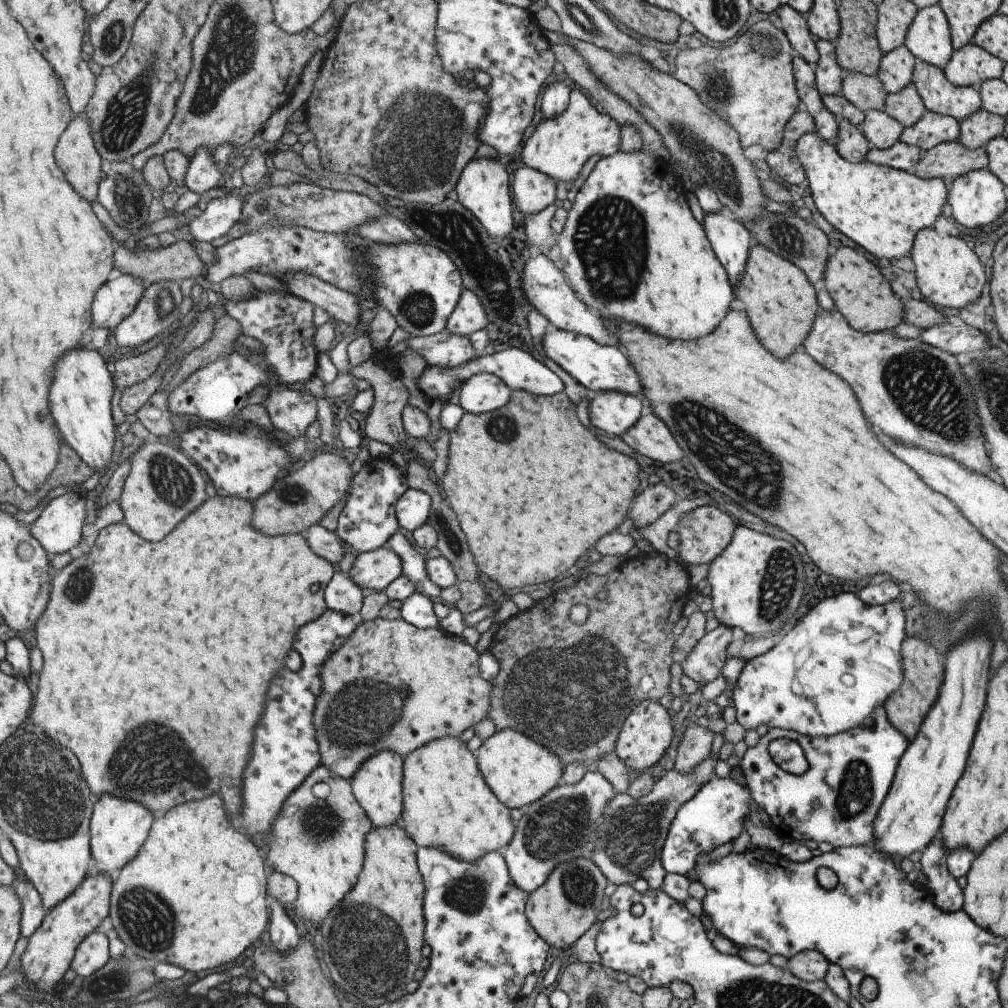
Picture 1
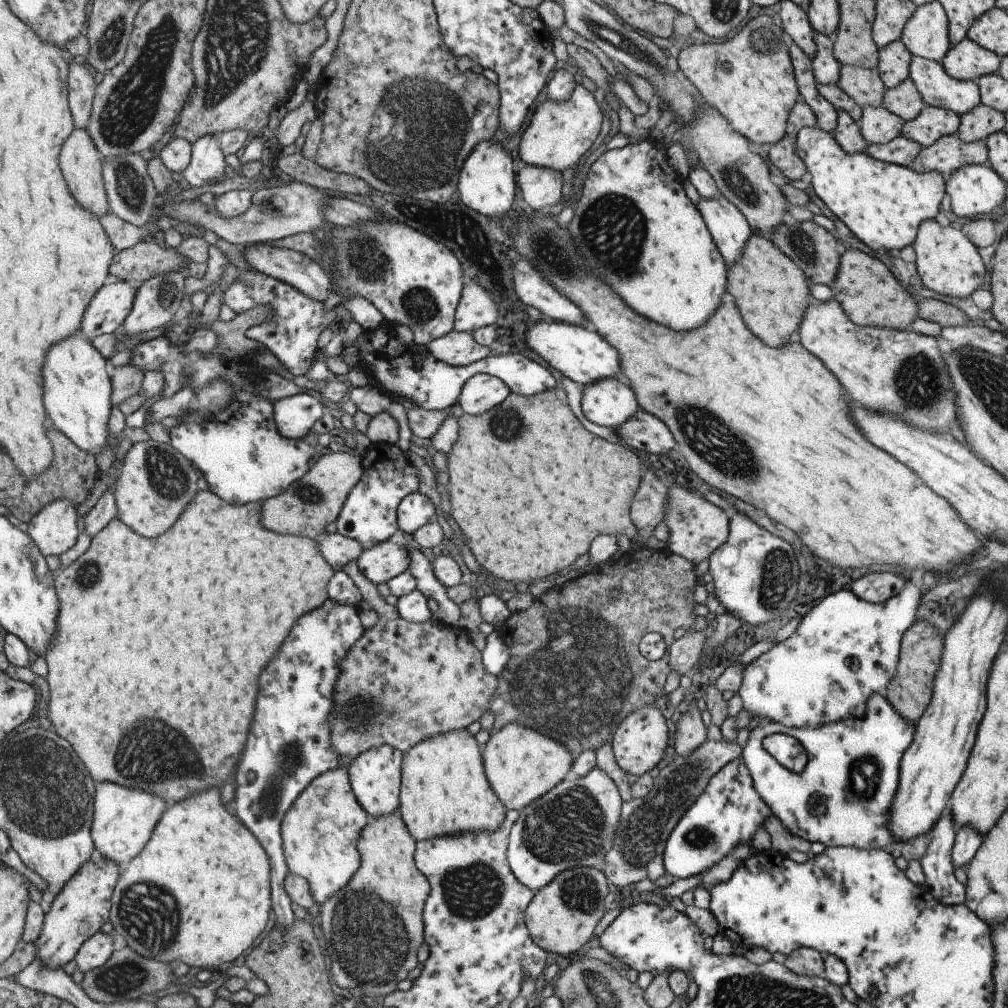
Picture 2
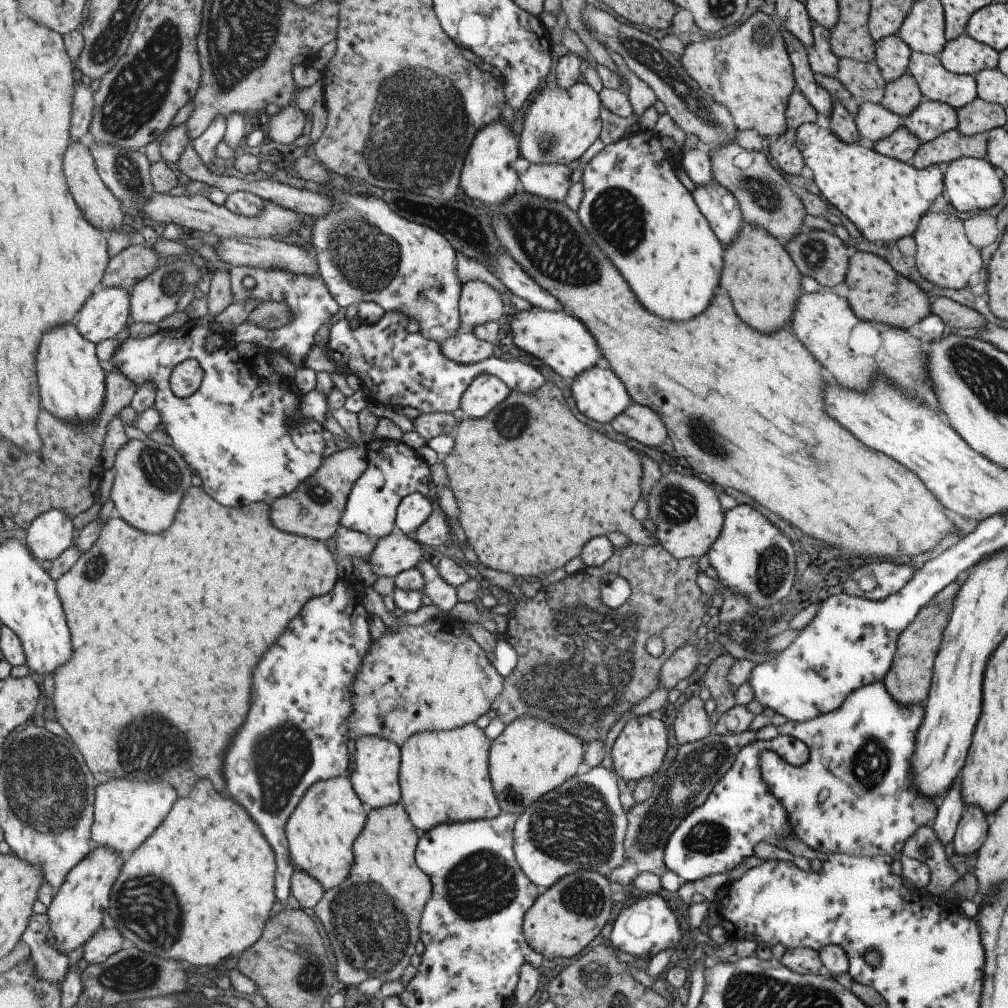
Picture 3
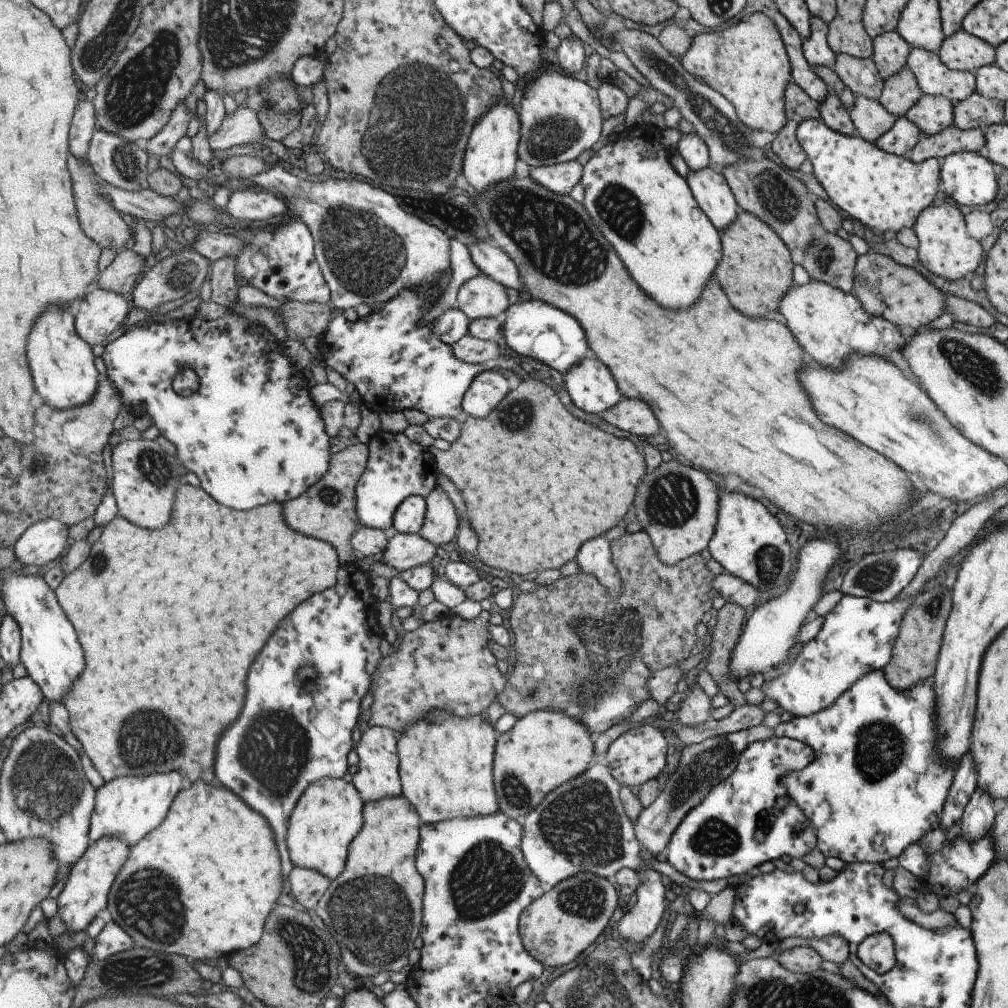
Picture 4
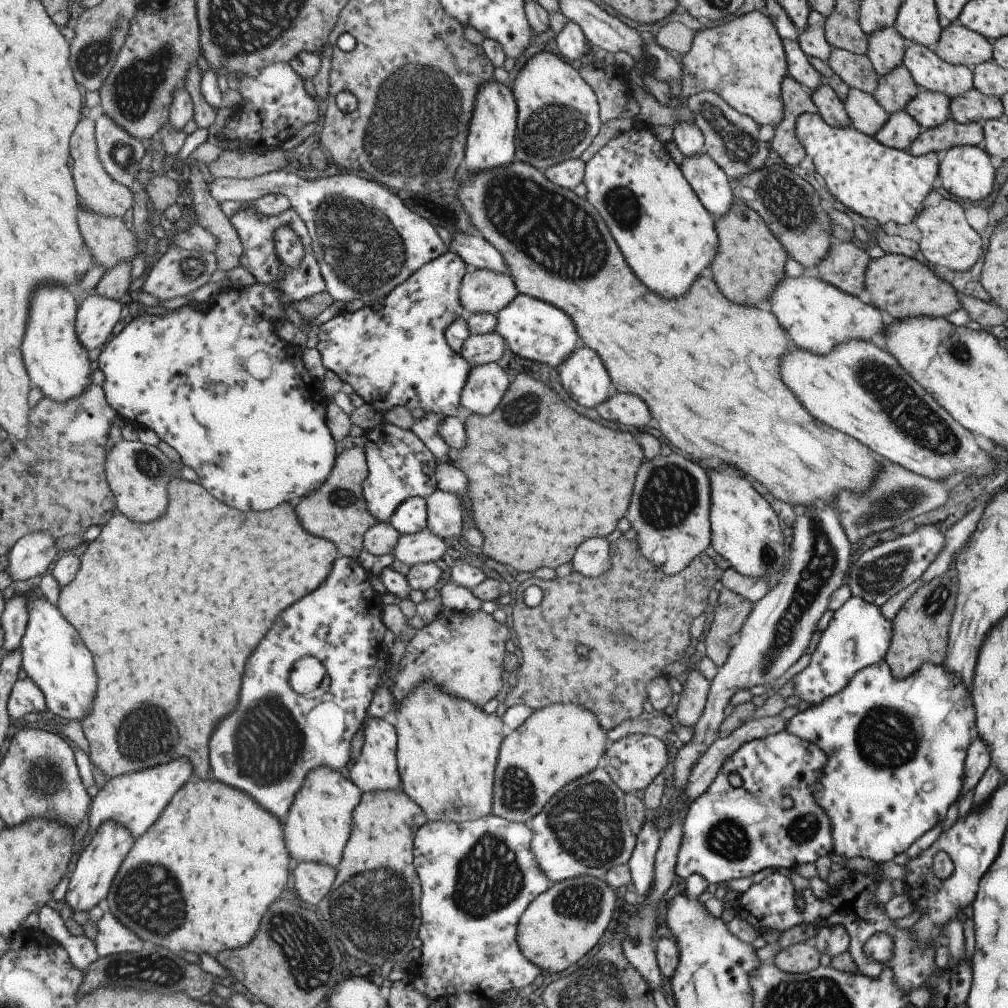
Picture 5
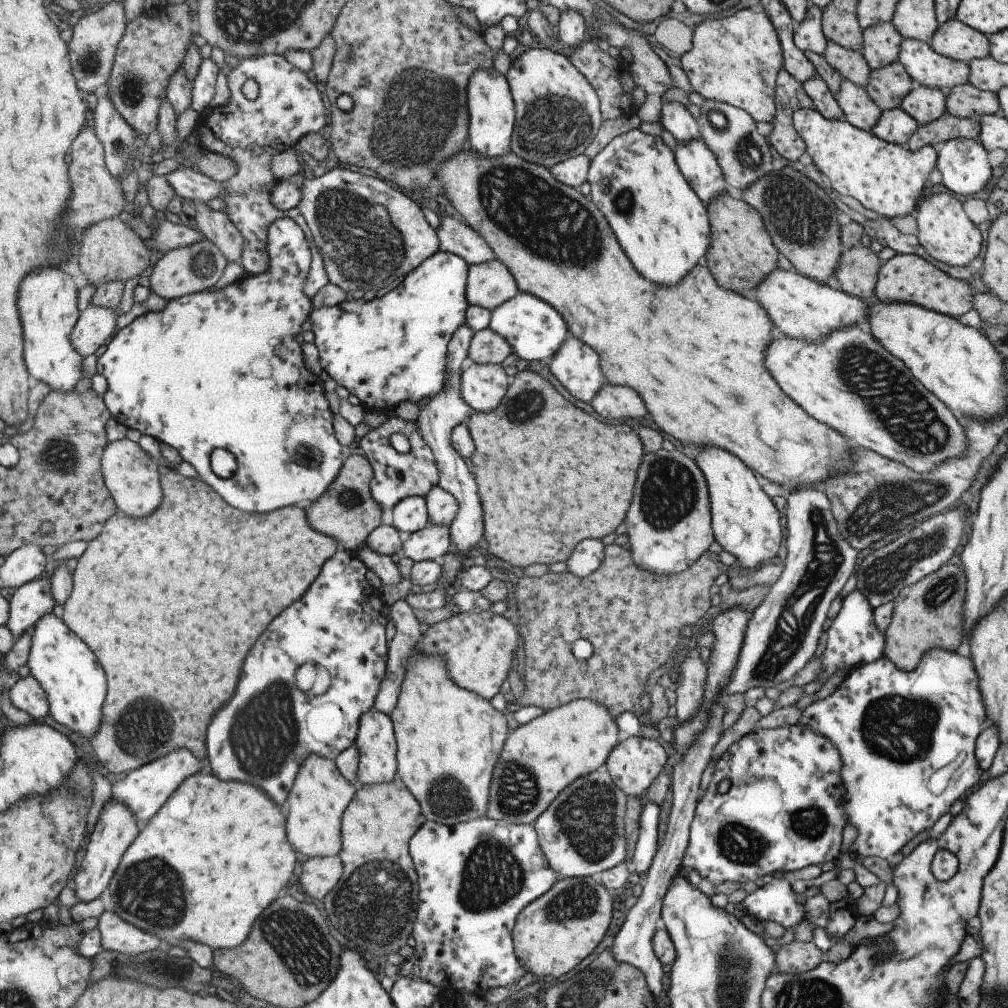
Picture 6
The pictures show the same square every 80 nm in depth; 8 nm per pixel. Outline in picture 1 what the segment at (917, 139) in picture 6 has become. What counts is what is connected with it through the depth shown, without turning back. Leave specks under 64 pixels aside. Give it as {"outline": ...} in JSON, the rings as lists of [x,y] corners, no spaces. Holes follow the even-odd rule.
{"outline":[[[958,141],[939,142],[935,148],[922,153],[915,164],[913,174],[919,178],[939,178],[949,184],[950,181],[967,172],[986,169],[988,164],[984,148],[967,150]]]}

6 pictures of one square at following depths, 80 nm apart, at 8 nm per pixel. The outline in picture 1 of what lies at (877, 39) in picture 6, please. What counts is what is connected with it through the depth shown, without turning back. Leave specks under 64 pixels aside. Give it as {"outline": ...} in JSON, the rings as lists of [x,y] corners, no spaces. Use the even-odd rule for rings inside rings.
{"outline":[[[904,45],[882,54],[876,76],[886,94],[895,94],[912,82],[915,61]]]}

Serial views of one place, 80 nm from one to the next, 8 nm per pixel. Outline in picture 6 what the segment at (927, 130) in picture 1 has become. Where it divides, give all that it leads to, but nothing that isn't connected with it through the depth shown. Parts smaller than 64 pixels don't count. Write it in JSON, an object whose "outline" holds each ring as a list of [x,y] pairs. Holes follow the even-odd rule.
{"outline":[[[915,85],[900,100],[901,110],[918,125],[929,124],[938,119],[946,110],[944,94],[938,88]]]}

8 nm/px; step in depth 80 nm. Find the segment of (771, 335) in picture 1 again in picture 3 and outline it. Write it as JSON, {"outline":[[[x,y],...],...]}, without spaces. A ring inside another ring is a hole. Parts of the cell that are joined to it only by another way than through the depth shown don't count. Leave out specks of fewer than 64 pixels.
{"outline":[[[743,221],[732,243],[724,246],[718,285],[728,294],[736,315],[760,333],[789,326],[792,308],[802,292],[799,279],[800,272],[779,240],[755,223]]]}

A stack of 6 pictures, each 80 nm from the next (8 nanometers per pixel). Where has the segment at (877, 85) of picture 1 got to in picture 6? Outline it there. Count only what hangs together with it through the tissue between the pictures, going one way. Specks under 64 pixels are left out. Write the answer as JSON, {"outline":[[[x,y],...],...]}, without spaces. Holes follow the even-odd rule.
{"outline":[[[826,41],[821,56],[842,79],[850,80],[853,84],[864,88],[870,68],[859,51],[843,48],[833,41]]]}

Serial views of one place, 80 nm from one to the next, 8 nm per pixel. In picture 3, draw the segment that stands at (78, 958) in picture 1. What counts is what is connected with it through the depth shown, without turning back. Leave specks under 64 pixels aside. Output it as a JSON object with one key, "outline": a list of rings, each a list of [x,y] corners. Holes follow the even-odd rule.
{"outline":[[[116,926],[103,928],[85,944],[83,958],[88,964],[105,962],[110,956],[123,950],[123,944],[125,944],[125,937]]]}

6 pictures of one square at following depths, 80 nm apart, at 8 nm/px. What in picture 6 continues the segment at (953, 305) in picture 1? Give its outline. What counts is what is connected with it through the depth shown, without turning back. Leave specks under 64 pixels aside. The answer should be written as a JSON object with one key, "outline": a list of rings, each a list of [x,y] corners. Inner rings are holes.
{"outline":[[[935,192],[924,196],[916,206],[913,215],[918,230],[916,234],[918,243],[933,260],[951,266],[965,266],[981,250],[981,242],[983,242],[981,234],[977,226],[967,218],[962,203],[953,194]]]}

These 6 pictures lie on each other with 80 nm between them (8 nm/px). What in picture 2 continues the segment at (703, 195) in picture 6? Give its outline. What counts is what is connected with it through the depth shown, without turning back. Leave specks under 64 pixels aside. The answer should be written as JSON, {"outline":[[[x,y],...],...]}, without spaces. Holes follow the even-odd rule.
{"outline":[[[721,194],[710,199],[699,197],[696,207],[725,266],[733,264],[751,234],[742,212]]]}

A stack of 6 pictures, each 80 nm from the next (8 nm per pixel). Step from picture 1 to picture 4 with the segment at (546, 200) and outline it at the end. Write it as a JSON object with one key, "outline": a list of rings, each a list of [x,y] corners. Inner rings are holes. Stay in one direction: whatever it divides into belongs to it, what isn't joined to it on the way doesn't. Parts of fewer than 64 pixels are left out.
{"outline":[[[576,159],[530,168],[529,176],[551,192],[567,195],[572,186],[579,183],[582,166]]]}

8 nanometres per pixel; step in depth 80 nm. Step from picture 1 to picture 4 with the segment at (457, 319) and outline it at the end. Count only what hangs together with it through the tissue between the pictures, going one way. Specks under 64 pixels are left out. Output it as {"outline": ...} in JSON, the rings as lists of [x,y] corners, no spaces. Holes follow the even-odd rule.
{"outline":[[[483,273],[458,286],[455,300],[455,308],[463,312],[469,321],[483,317],[500,319],[509,305],[505,287]]]}

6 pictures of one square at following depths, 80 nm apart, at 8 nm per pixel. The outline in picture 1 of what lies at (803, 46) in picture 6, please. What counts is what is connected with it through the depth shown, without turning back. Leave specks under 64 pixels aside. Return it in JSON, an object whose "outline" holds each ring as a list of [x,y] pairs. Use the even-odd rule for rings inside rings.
{"outline":[[[815,40],[818,53],[814,70],[814,84],[819,96],[837,96],[841,92],[843,70],[837,65],[835,45],[827,40]]]}

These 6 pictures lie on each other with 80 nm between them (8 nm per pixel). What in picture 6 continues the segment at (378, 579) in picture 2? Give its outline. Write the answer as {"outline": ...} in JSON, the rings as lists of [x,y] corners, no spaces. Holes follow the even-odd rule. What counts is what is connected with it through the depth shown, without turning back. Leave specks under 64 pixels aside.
{"outline":[[[428,523],[422,529],[416,530],[402,542],[400,555],[417,561],[439,561],[447,552],[450,540],[448,528],[443,525]]]}

